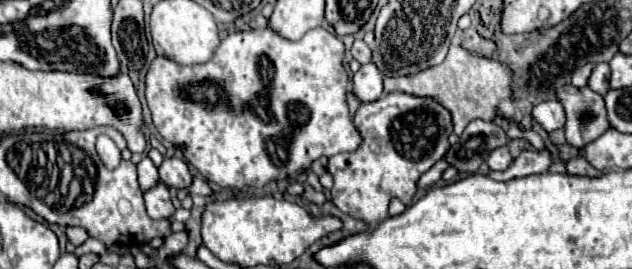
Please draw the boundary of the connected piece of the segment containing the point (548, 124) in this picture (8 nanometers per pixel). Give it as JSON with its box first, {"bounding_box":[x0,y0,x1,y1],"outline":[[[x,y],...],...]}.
{"bounding_box":[532,100,566,132],"outline":[[[548,100],[536,105],[532,110],[532,117],[547,132],[563,128],[566,121],[563,107],[557,100]]]}

